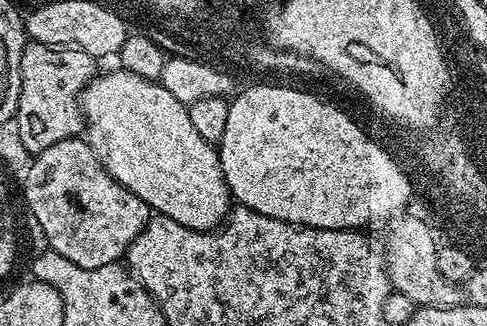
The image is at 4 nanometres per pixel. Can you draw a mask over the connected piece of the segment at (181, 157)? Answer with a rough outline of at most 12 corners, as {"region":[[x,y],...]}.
{"region":[[120,67],[81,95],[97,162],[195,231],[229,216],[214,142]]}

